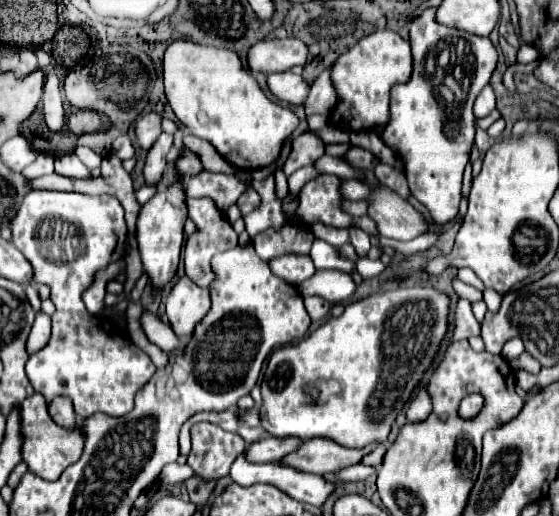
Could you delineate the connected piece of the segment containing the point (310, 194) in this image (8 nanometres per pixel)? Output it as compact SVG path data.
M319 174L315 180L307 182L299 192L299 208L297 208L297 224L309 226L313 220L321 220L327 226L347 228L351 224L359 226L369 234L377 234L375 222L367 216L355 218L341 209L343 198L337 192L339 178L329 174Z

